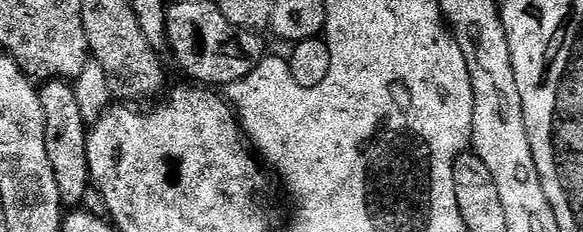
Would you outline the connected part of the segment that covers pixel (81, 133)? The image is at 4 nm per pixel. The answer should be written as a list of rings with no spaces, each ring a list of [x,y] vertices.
[[[64,79],[43,82],[39,90],[46,123],[46,155],[50,158],[50,167],[58,183],[58,195],[65,206],[83,206],[92,185],[88,158],[90,129],[82,115],[82,107],[78,107],[78,95],[75,88]]]

